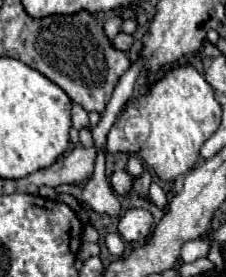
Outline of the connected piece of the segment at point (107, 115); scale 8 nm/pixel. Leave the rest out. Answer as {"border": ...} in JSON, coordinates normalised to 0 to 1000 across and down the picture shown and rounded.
{"border":[[[611,206],[593,227],[580,231],[566,256],[527,285],[527,300],[518,300],[518,314],[509,314],[509,329],[500,329],[500,350],[491,350],[491,365],[482,365],[482,379],[473,379],[473,394],[465,394],[465,408],[456,408],[456,422],[447,422],[447,437],[438,437],[438,451],[429,458],[412,458],[412,502],[429,509],[429,545],[465,545],[456,538],[456,523],[465,523],[465,487],[482,480],[482,466],[500,458],[500,444],[509,444],[509,430],[518,430],[518,415],[527,415],[527,401],[535,401],[535,386],[571,365],[571,350],[588,343],[588,321],[597,321],[597,300],[606,300],[606,278],[633,245],[633,217]]]}

